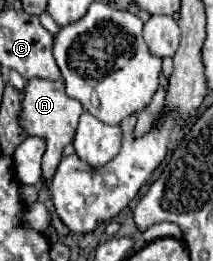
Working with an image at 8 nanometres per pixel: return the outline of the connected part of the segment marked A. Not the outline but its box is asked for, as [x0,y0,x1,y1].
[19,79,83,187]

